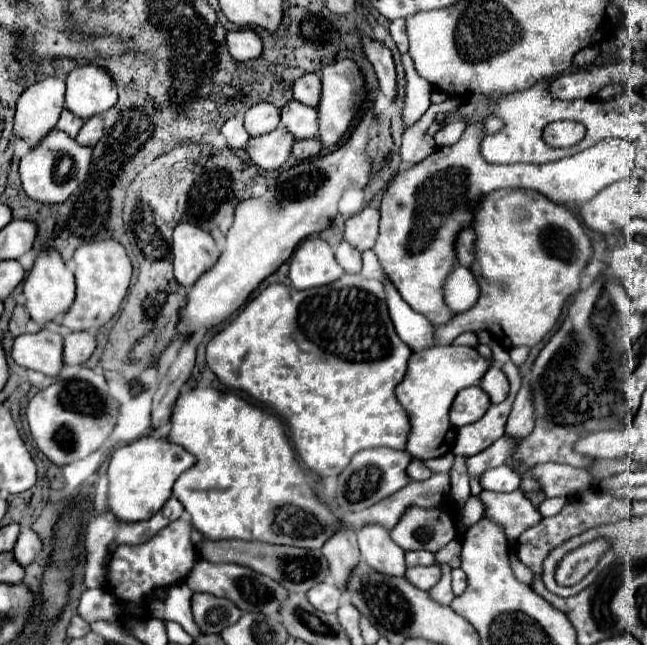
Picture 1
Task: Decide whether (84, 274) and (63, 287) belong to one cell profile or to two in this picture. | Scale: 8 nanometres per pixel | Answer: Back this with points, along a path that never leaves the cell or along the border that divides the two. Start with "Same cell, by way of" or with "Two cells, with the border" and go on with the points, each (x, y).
Two cells, with the border (56, 321), (62, 314), (65, 314), (67, 312), (67, 309), (71, 308), (71, 305), (75, 300), (75, 279)

